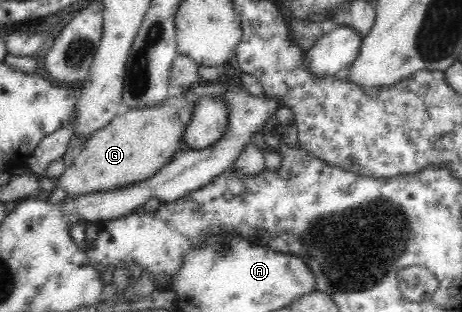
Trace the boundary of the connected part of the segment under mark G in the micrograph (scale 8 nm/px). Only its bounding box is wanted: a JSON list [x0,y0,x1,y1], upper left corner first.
[58,96,194,196]

